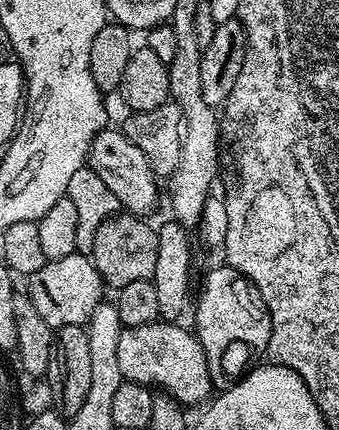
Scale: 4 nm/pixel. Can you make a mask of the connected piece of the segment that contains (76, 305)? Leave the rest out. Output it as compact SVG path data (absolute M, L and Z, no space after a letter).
M78 251L72 252L67 258L46 260L43 270L28 277L27 284L31 302L35 302L35 310L39 310L43 322L47 322L54 330L76 324L88 325L91 314L95 314L103 302L103 281L99 270L88 255Z

